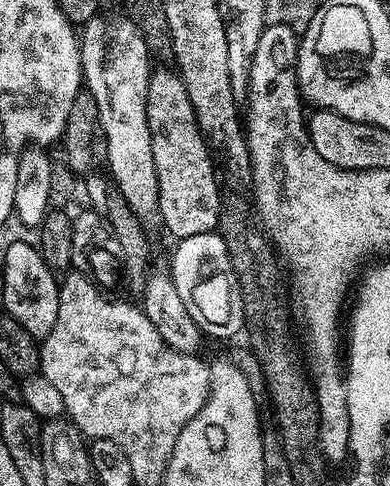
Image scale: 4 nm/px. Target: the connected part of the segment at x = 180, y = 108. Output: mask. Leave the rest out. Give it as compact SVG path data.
M151 68L146 114L148 135L152 139L152 163L158 180L157 216L162 216L174 239L215 232L224 212L222 197L218 194L220 177L212 149L197 125L192 100L176 68Z

